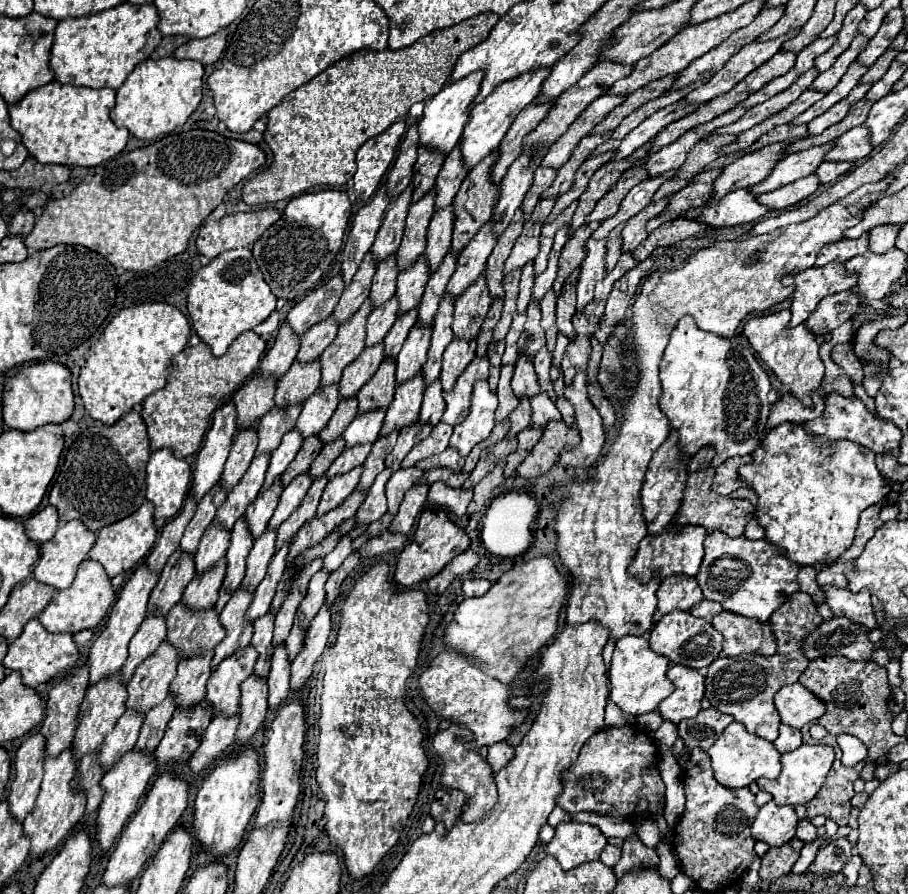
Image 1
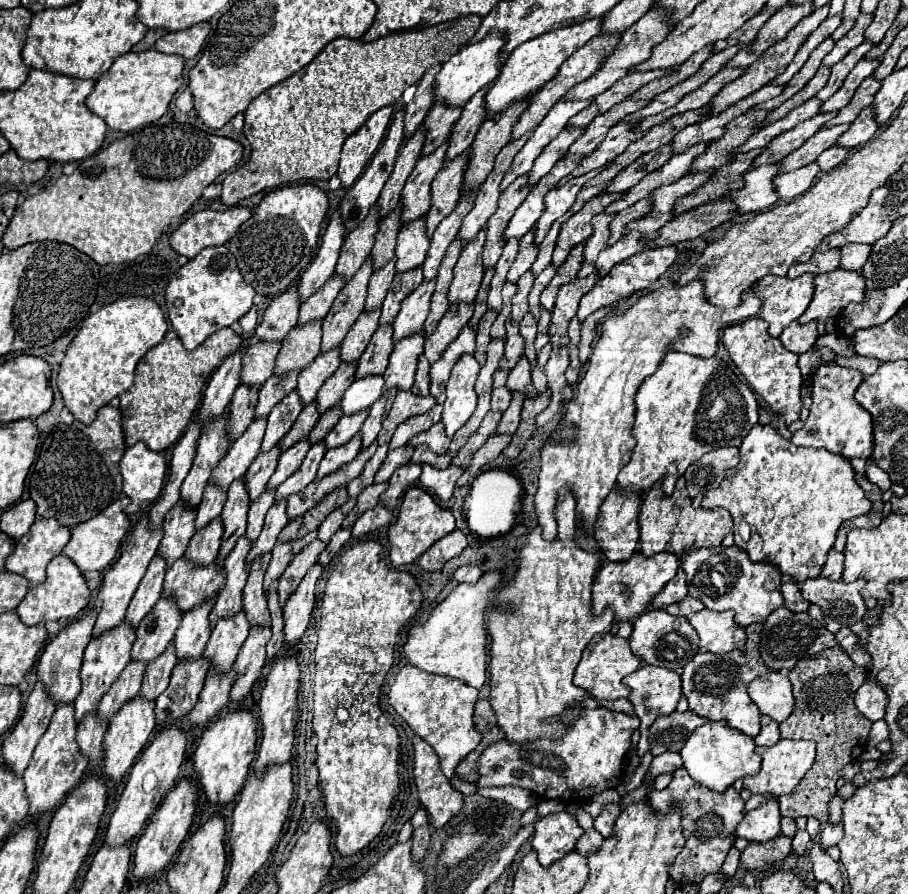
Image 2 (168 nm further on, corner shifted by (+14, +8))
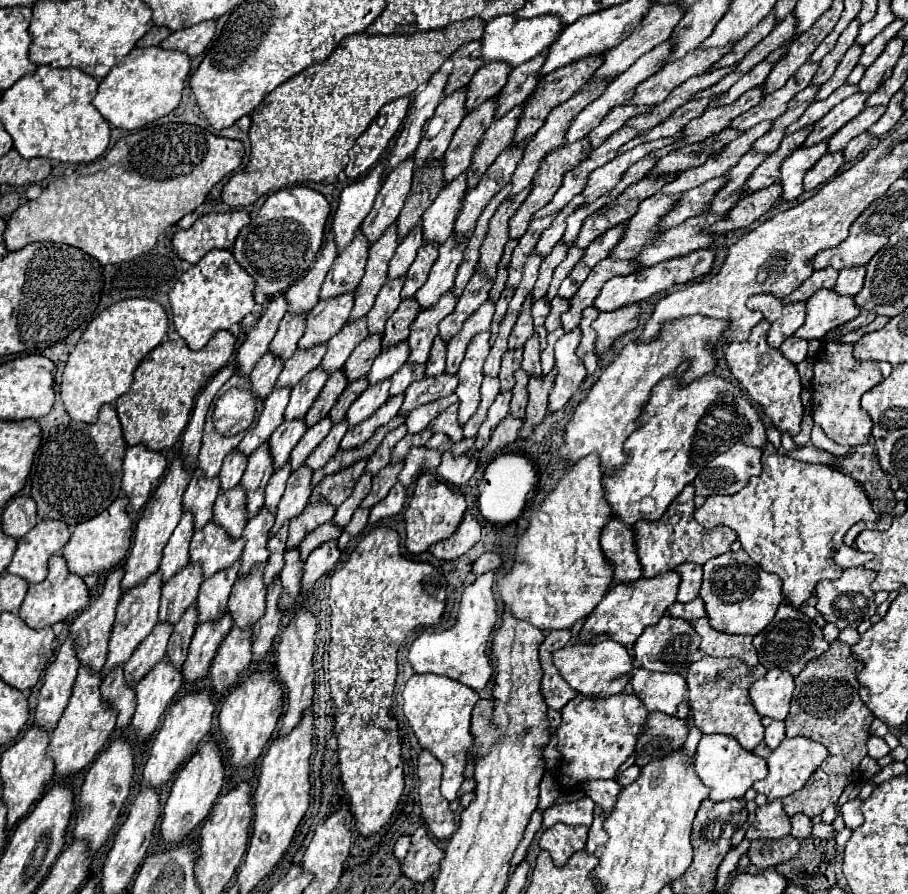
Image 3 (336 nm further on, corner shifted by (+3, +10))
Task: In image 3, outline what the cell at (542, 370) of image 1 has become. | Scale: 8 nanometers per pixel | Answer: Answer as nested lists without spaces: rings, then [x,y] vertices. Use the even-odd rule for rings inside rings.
[[[546,297],[534,301],[534,305],[532,305],[532,317],[534,317],[534,329],[536,329],[538,337],[540,337],[540,347],[542,347],[542,349],[546,347],[546,329],[544,329],[544,321],[546,321],[548,313],[550,313],[550,307],[548,307]]]

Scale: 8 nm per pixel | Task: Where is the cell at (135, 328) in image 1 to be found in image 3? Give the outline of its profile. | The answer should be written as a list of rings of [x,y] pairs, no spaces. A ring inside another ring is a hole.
[[[124,299],[96,315],[82,333],[74,351],[68,355],[62,373],[60,397],[68,415],[80,423],[96,423],[98,409],[104,403],[114,403],[130,389],[134,369],[154,347],[162,343],[166,329],[166,311],[152,299]]]

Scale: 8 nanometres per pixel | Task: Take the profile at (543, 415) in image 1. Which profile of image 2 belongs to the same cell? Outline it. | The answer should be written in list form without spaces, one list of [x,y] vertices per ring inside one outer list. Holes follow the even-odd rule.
[[[521,357],[521,363],[517,363],[517,367],[509,373],[507,389],[511,393],[521,393],[525,397],[535,397],[537,393],[529,385],[531,385],[531,367],[529,367],[529,361],[525,357]]]

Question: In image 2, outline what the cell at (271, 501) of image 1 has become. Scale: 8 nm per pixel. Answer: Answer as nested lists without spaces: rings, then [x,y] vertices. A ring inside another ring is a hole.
[[[277,447],[269,453],[259,453],[257,459],[253,461],[253,465],[249,467],[249,471],[245,473],[245,487],[249,491],[251,501],[255,501],[265,491],[269,477],[275,473],[279,455],[281,455],[281,451]]]

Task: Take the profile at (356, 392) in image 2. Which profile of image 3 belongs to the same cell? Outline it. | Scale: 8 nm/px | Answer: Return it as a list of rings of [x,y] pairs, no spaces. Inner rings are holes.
[[[400,341],[400,343],[396,343],[396,345],[384,347],[384,349],[380,351],[380,355],[374,359],[372,369],[370,369],[370,373],[368,373],[370,385],[376,383],[376,381],[382,381],[382,379],[392,377],[392,375],[406,363],[408,353],[410,353],[408,341]]]

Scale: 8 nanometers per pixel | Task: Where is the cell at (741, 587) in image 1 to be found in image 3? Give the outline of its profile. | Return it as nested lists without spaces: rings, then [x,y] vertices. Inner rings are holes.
[[[740,549],[738,553],[728,551],[720,557],[714,557],[704,565],[700,599],[706,605],[706,615],[712,629],[754,637],[774,619],[776,609],[784,597],[780,577],[760,569],[760,565],[754,563],[744,549]]]

